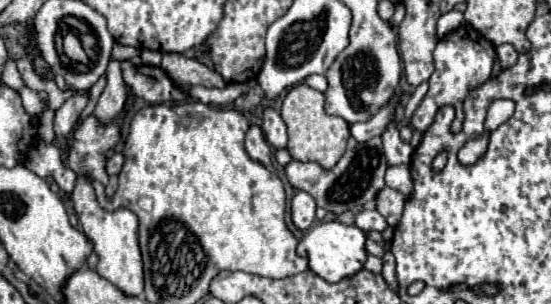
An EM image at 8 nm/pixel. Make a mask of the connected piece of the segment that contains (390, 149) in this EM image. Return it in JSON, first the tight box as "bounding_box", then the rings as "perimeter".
{"bounding_box":[382,120,414,166],"perimeter":[[[392,120],[386,126],[386,130],[382,134],[382,140],[384,140],[384,154],[386,154],[386,160],[388,160],[388,166],[410,164],[410,158],[412,158],[414,148],[410,144],[406,144],[406,142],[400,140],[396,120]]]}

